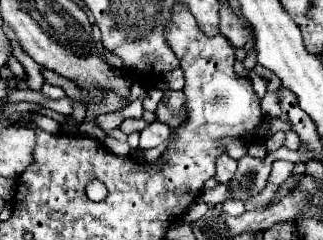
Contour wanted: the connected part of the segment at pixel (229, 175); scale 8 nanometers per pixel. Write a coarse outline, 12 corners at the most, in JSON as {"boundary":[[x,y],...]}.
{"boundary":[[227,153],[217,159],[217,181],[229,183],[237,171],[237,161]]}

